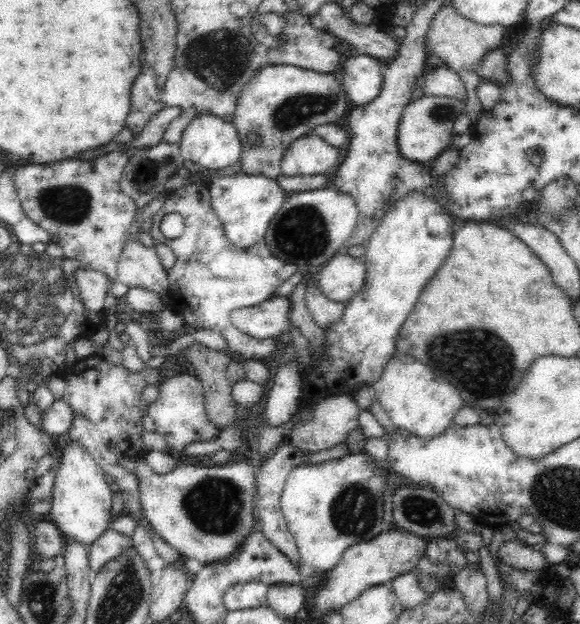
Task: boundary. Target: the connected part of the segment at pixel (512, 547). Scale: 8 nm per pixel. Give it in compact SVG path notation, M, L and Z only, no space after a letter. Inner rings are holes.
M518 540L504 542L498 554L505 564L523 571L542 573L548 566L542 551L534 550L531 545L521 544Z

